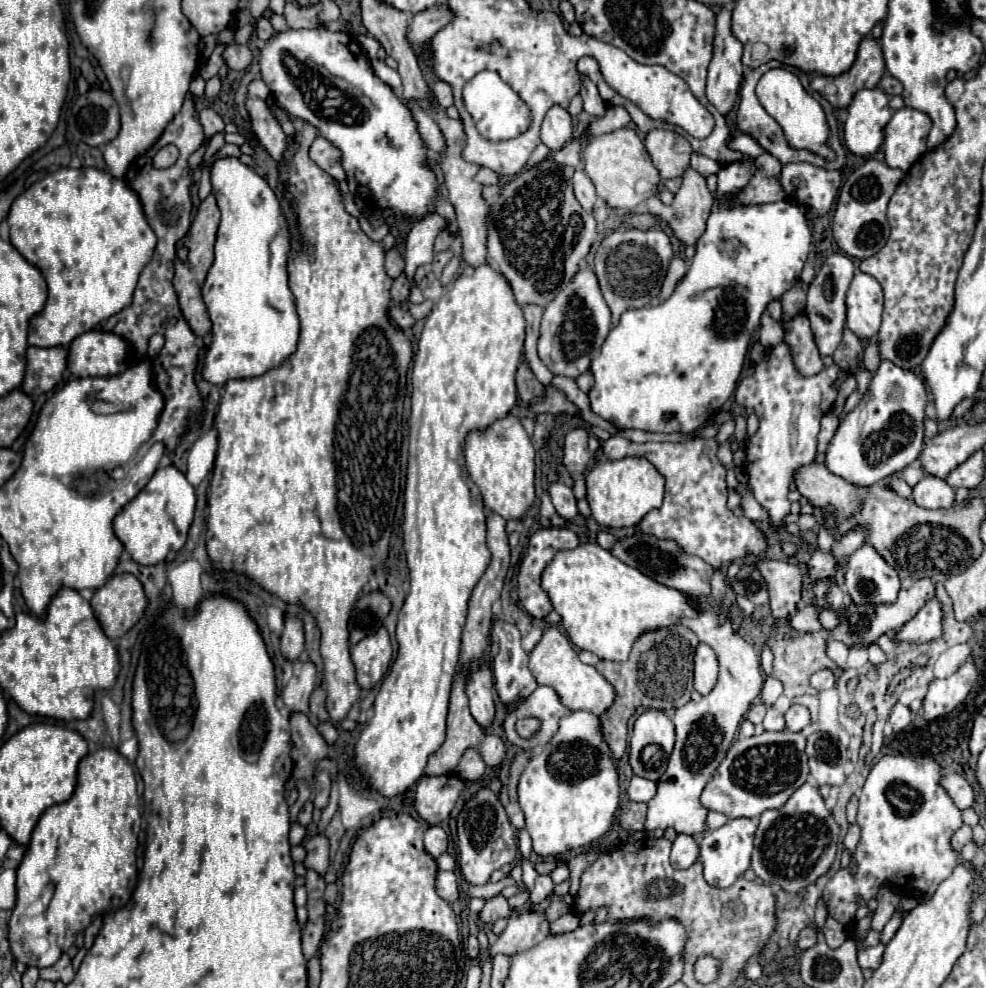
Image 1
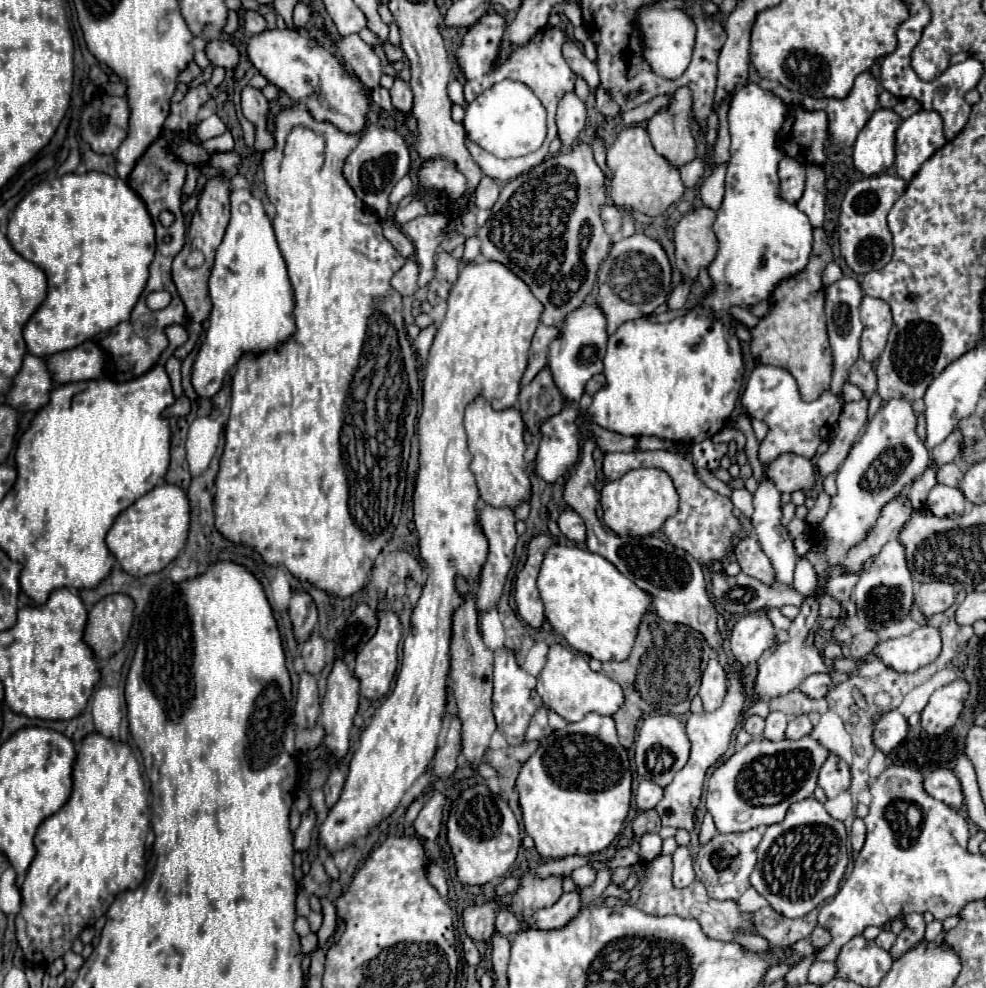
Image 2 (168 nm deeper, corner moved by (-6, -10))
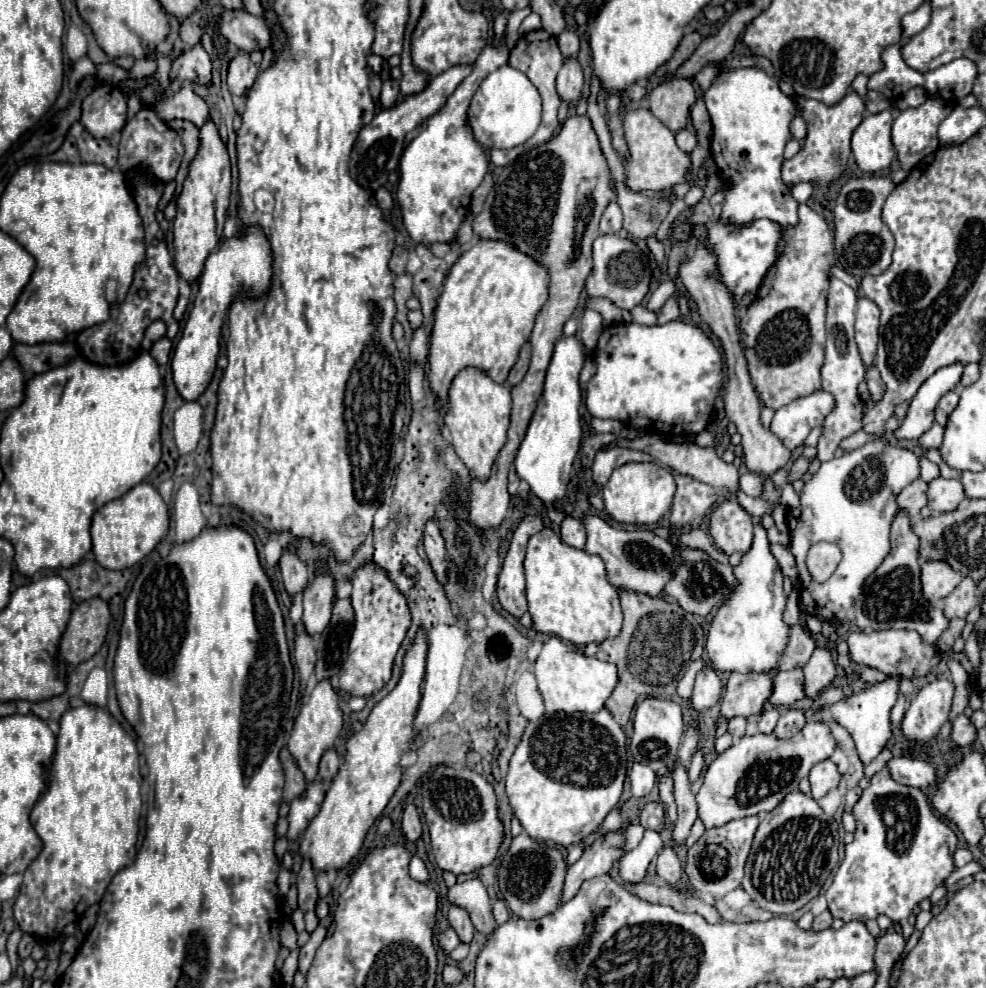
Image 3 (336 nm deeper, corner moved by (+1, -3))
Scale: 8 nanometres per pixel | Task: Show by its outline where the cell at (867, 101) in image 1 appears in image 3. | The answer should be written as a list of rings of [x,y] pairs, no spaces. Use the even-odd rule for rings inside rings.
[[[884,110],[880,114],[868,114],[854,130],[852,154],[864,174],[882,172],[892,164],[896,156],[890,138],[892,122],[892,112]]]

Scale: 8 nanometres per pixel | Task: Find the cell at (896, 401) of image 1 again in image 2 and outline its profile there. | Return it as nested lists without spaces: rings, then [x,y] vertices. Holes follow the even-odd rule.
[[[889,399],[865,425],[865,431],[853,443],[847,459],[837,471],[837,495],[831,499],[827,517],[821,521],[817,537],[827,541],[825,555],[829,559],[829,581],[827,593],[837,601],[845,603],[851,595],[853,585],[859,575],[843,571],[841,559],[843,553],[861,541],[867,531],[875,525],[879,511],[899,495],[907,485],[923,475],[929,465],[929,451],[917,435],[917,417],[911,401],[907,399]]]

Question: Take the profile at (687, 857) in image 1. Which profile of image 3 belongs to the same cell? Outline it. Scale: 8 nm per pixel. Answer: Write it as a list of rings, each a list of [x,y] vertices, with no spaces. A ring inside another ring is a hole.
[[[664,846],[658,854],[658,860],[656,860],[656,874],[668,882],[670,886],[674,886],[678,880],[680,880],[680,874],[682,874],[682,866],[680,866],[680,860],[676,856],[676,852],[670,848],[670,846]]]

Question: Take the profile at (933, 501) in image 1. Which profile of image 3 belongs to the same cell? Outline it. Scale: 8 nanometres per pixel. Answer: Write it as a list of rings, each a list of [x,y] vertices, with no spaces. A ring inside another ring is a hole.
[[[936,478],[930,482],[928,488],[928,506],[934,512],[952,512],[960,506],[960,502],[966,498],[964,488],[960,480],[946,480],[946,478]]]

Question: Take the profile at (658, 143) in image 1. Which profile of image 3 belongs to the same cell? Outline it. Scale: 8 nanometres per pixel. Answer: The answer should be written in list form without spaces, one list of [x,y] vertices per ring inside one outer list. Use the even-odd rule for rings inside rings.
[[[666,78],[650,92],[648,100],[654,116],[672,128],[672,132],[678,132],[688,122],[690,106],[696,102],[696,92],[688,78]]]

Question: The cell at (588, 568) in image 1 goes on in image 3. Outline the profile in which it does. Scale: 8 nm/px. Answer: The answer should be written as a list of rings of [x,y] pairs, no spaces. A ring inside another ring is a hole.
[[[544,528],[528,542],[524,574],[528,612],[536,632],[554,634],[576,646],[586,646],[590,642],[600,644],[606,638],[618,636],[622,628],[620,598],[618,590],[608,584],[600,556],[572,548],[564,544],[560,534],[552,528]]]

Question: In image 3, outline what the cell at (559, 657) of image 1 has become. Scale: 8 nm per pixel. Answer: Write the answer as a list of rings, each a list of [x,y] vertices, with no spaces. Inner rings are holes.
[[[552,636],[536,664],[534,664],[534,676],[538,682],[538,690],[544,698],[546,710],[548,712],[598,712],[600,708],[604,708],[604,702],[610,698],[610,694],[614,692],[616,684],[618,684],[618,676],[616,676],[616,666],[598,660],[596,656],[584,656],[584,652],[574,646],[568,644],[556,636]]]

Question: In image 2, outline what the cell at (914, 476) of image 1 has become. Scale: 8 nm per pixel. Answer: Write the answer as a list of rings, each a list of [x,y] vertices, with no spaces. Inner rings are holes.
[[[947,463],[937,471],[937,481],[949,487],[957,487],[961,477],[963,477],[963,469],[957,463]]]

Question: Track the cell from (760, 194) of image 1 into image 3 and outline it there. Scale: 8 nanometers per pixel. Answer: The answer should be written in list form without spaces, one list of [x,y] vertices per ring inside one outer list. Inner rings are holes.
[[[850,90],[840,100],[840,104],[836,104],[832,108],[828,108],[826,104],[820,104],[818,100],[806,100],[806,98],[798,98],[796,106],[798,106],[798,114],[808,124],[808,134],[806,134],[802,150],[794,158],[790,158],[782,164],[782,180],[788,186],[800,184],[800,182],[828,186],[830,182],[838,180],[848,170],[848,160],[852,154],[850,138],[852,138],[852,132],[856,130],[856,126],[864,118],[864,110],[866,110],[864,100],[860,100],[860,96],[856,96],[856,92]]]

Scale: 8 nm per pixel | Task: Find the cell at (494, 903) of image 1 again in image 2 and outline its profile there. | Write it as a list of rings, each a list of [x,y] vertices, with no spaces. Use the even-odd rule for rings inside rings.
[[[489,901],[485,905],[473,905],[463,911],[465,931],[475,941],[489,941],[495,933],[495,917],[499,913],[501,903]]]

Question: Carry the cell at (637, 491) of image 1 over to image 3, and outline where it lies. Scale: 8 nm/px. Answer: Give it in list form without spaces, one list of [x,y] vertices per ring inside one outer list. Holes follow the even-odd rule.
[[[656,462],[644,464],[624,464],[616,468],[602,490],[606,512],[620,524],[636,524],[636,526],[654,526],[672,506],[672,498],[676,494],[676,482],[668,468]]]

